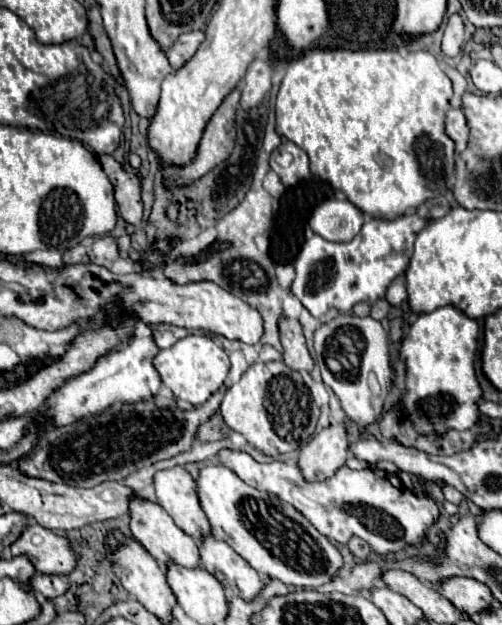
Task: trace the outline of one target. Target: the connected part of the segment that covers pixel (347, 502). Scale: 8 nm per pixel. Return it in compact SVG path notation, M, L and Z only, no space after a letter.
M221 450L219 462L231 468L249 486L271 492L293 504L329 540L347 544L351 536L359 536L381 556L399 554L407 546L425 546L427 528L439 520L439 506L435 500L429 496L415 496L403 486L397 474L389 474L385 470L351 470L349 466L341 466L331 478L309 482L303 478L297 464L285 464L279 460L259 464L245 452Z

